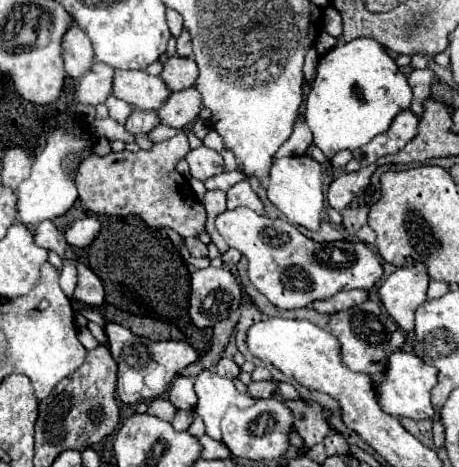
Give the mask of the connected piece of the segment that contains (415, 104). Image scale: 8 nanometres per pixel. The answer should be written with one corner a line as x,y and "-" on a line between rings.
430,68
414,70
414,72
408,76
408,82
410,82
410,88
412,88
412,92
414,92
410,110
412,110
416,116
422,116
422,112
424,112
422,102
430,96
430,86
432,86
432,82
434,82
434,72
432,72

